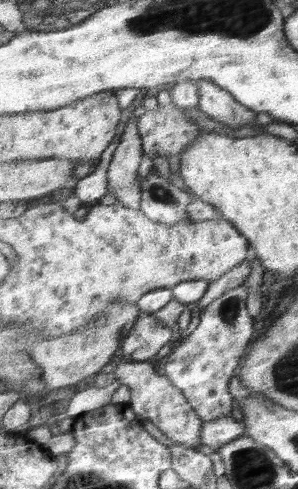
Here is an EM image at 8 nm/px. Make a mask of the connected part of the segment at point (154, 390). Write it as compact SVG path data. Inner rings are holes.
M124 356L121 359L114 357L112 363L117 366L114 372L117 379L131 389L130 403L137 414L152 421L172 441L189 447L201 443L206 421L196 413L184 391L174 385L168 376L152 364L135 363Z

